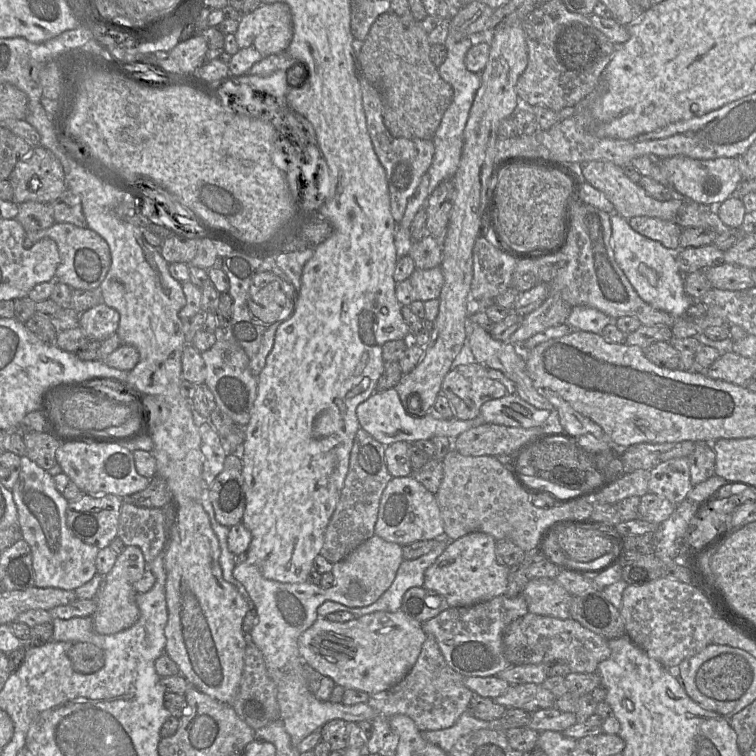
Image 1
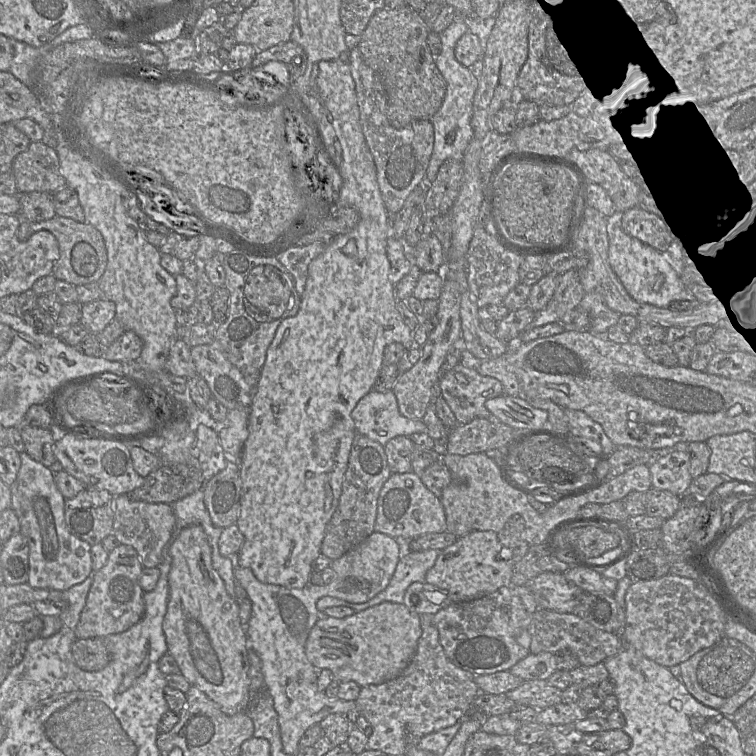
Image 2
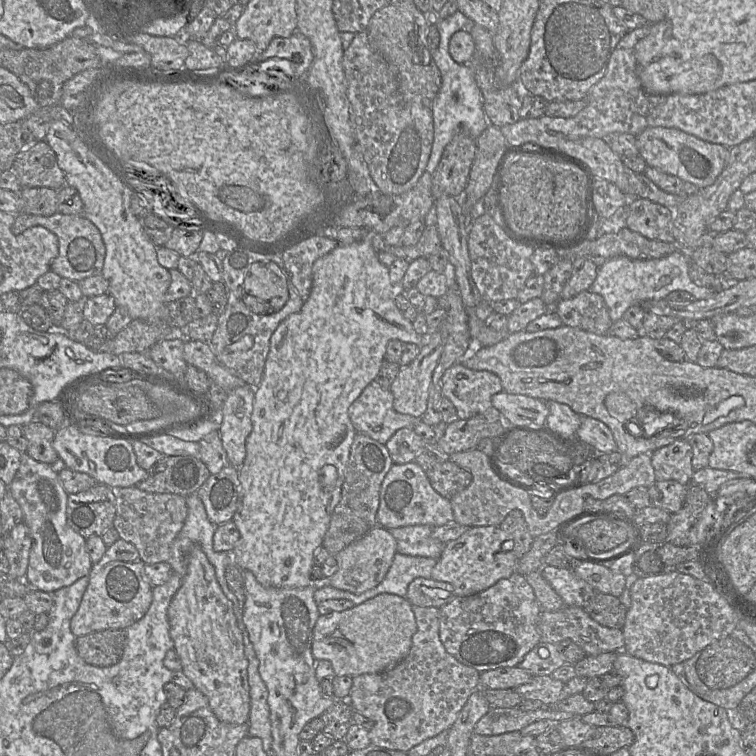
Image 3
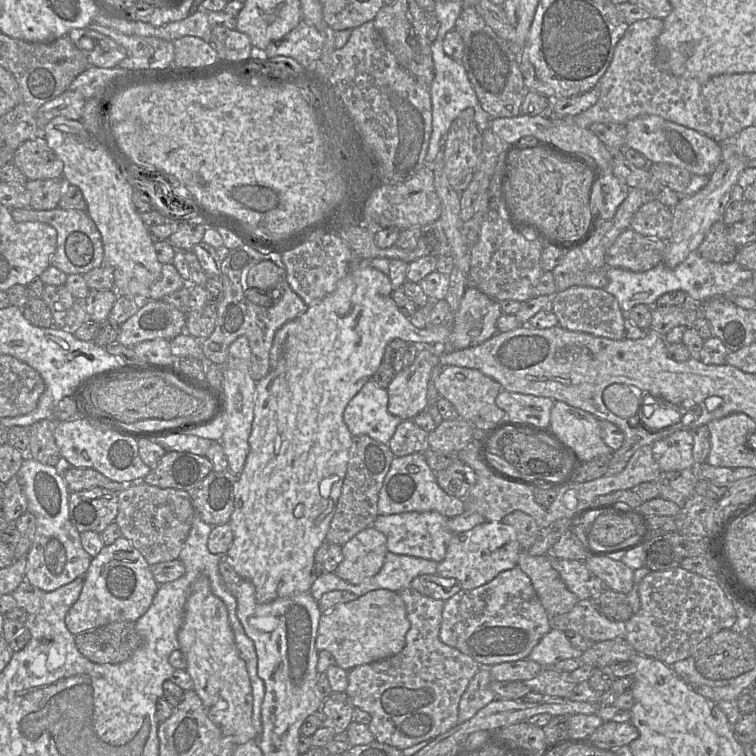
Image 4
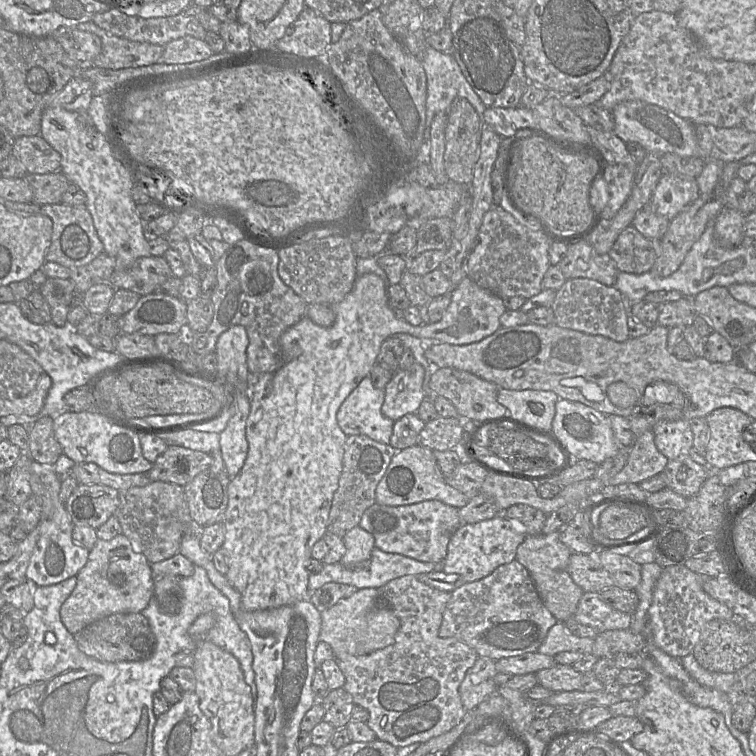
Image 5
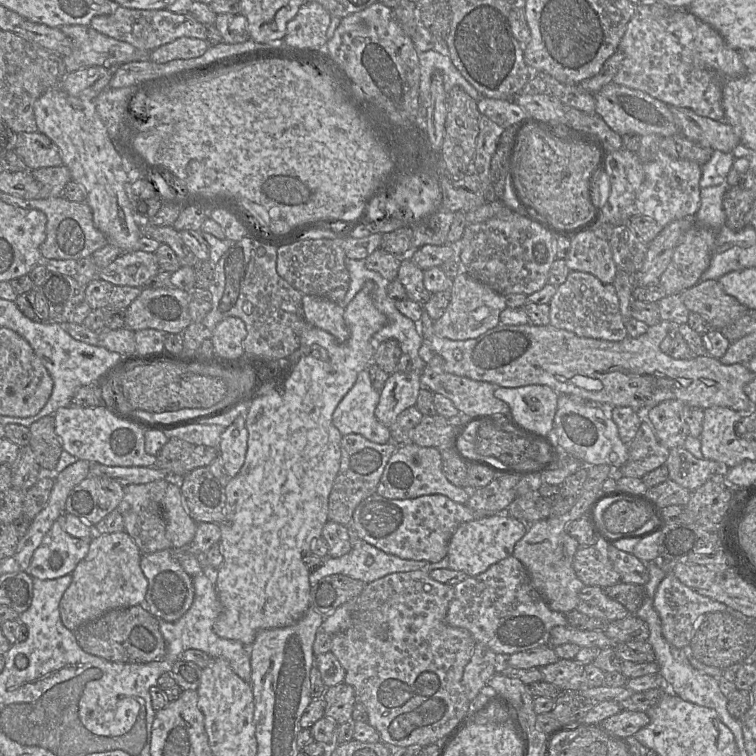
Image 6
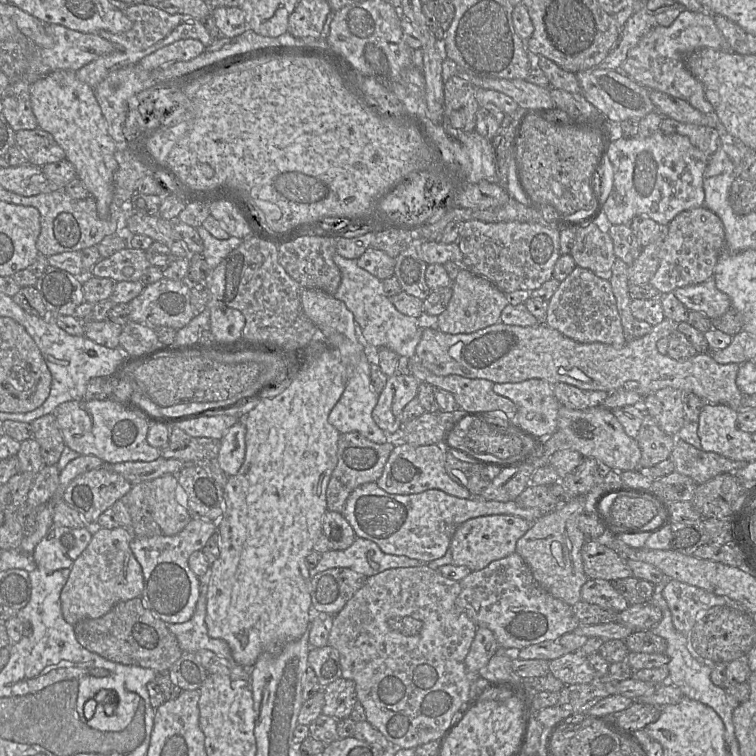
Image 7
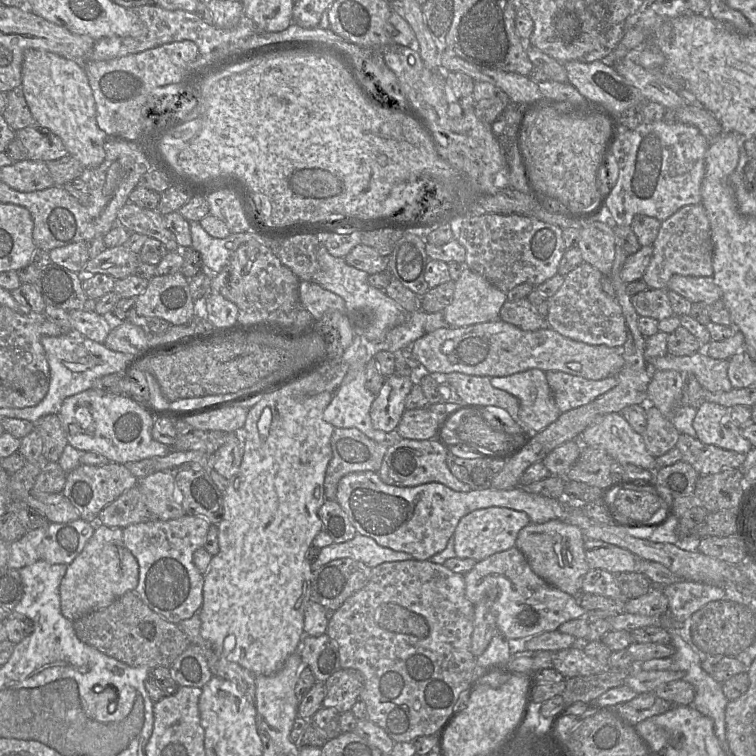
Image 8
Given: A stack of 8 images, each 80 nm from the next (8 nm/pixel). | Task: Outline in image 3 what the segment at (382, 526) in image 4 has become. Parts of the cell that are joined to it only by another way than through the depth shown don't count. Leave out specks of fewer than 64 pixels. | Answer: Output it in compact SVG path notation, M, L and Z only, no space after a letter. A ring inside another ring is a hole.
M413 525L389 529L396 539L397 552L410 556L439 559L445 544L432 537L433 528L428 525Z

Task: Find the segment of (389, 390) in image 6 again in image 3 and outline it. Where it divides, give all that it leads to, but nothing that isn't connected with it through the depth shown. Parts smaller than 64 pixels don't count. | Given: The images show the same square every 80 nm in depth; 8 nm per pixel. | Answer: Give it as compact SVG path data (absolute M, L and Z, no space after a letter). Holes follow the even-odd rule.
M440 330L424 336L425 343L417 357L409 365L400 367L389 388L395 411L419 419L427 409L432 375L445 345Z

